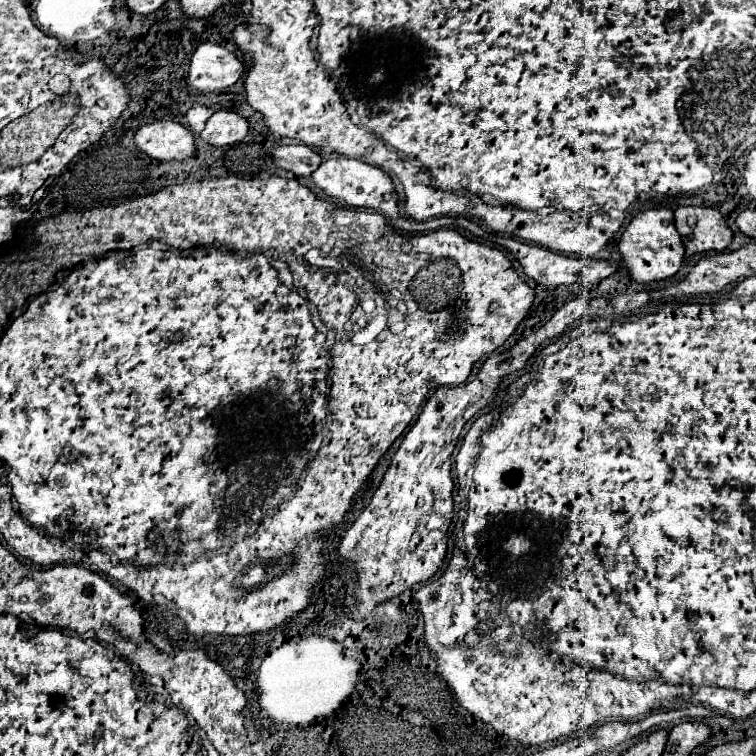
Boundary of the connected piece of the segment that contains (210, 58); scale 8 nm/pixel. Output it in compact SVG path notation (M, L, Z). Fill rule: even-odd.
M212 42L200 44L190 60L190 84L202 94L232 86L242 72L244 64L232 52Z

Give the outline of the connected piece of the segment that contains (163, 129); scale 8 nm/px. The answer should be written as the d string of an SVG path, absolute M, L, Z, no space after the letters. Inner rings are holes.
M172 120L140 126L134 134L134 144L154 160L182 160L194 152L192 132Z

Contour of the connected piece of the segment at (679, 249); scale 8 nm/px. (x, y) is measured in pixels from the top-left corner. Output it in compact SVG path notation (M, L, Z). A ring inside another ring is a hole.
M654 208L640 212L624 230L618 252L624 258L624 266L628 270L628 276L634 282L652 282L652 280L664 280L678 272L684 260L684 240L674 228L674 214L670 208Z

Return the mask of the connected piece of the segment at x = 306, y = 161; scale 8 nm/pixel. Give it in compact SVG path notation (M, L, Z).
M282 144L272 148L272 162L284 170L292 170L296 176L310 176L318 164L320 156L304 144Z

